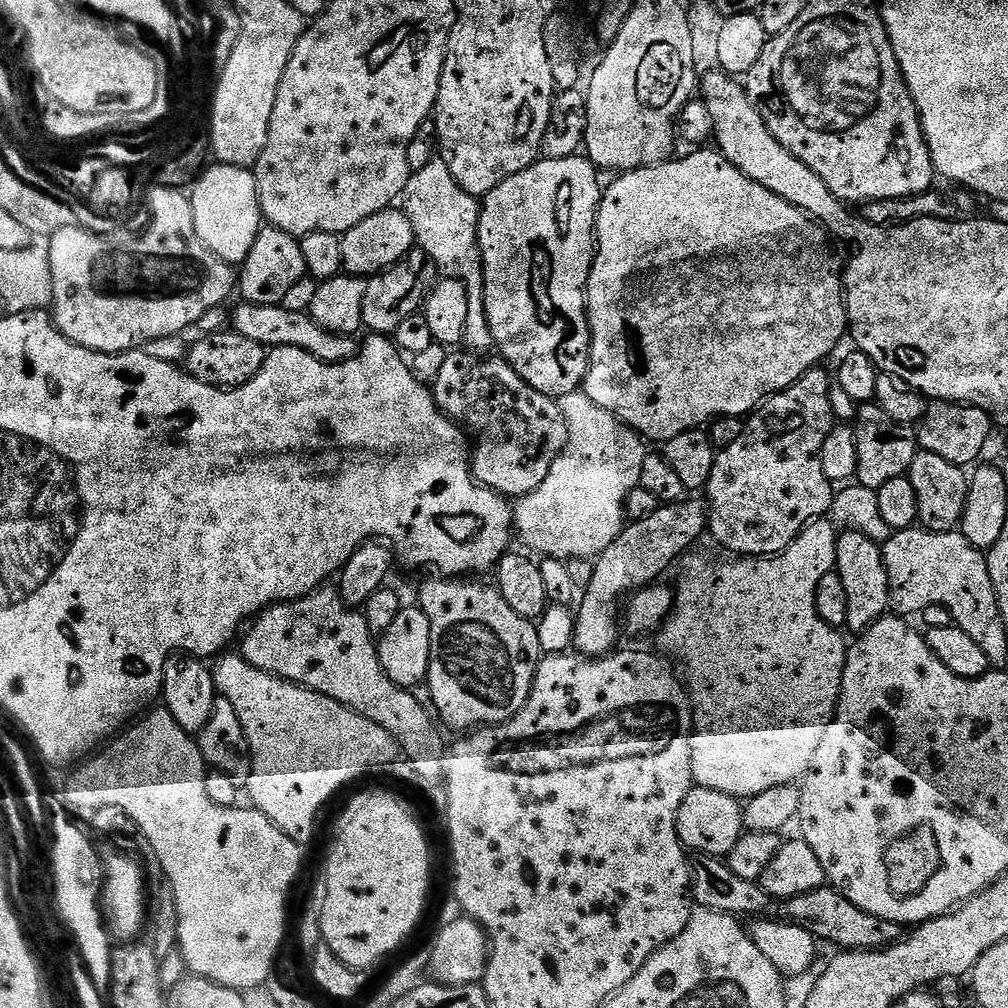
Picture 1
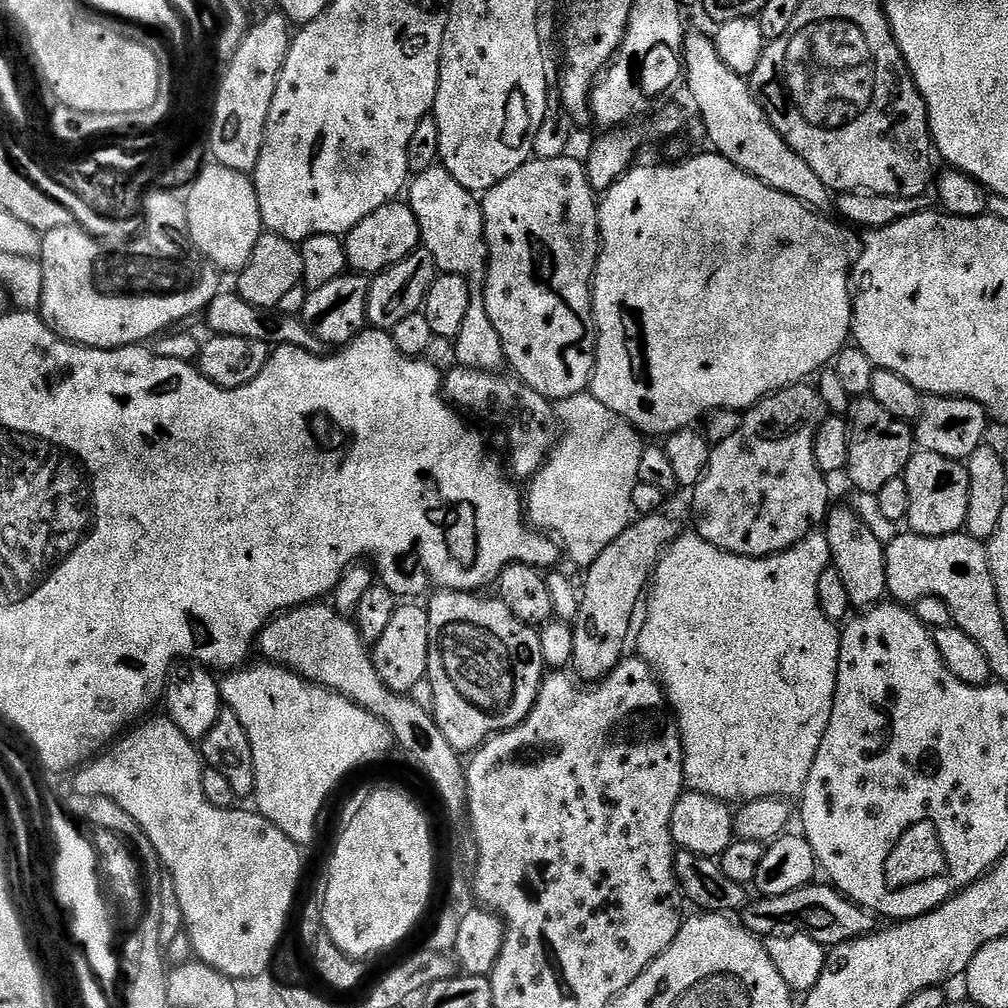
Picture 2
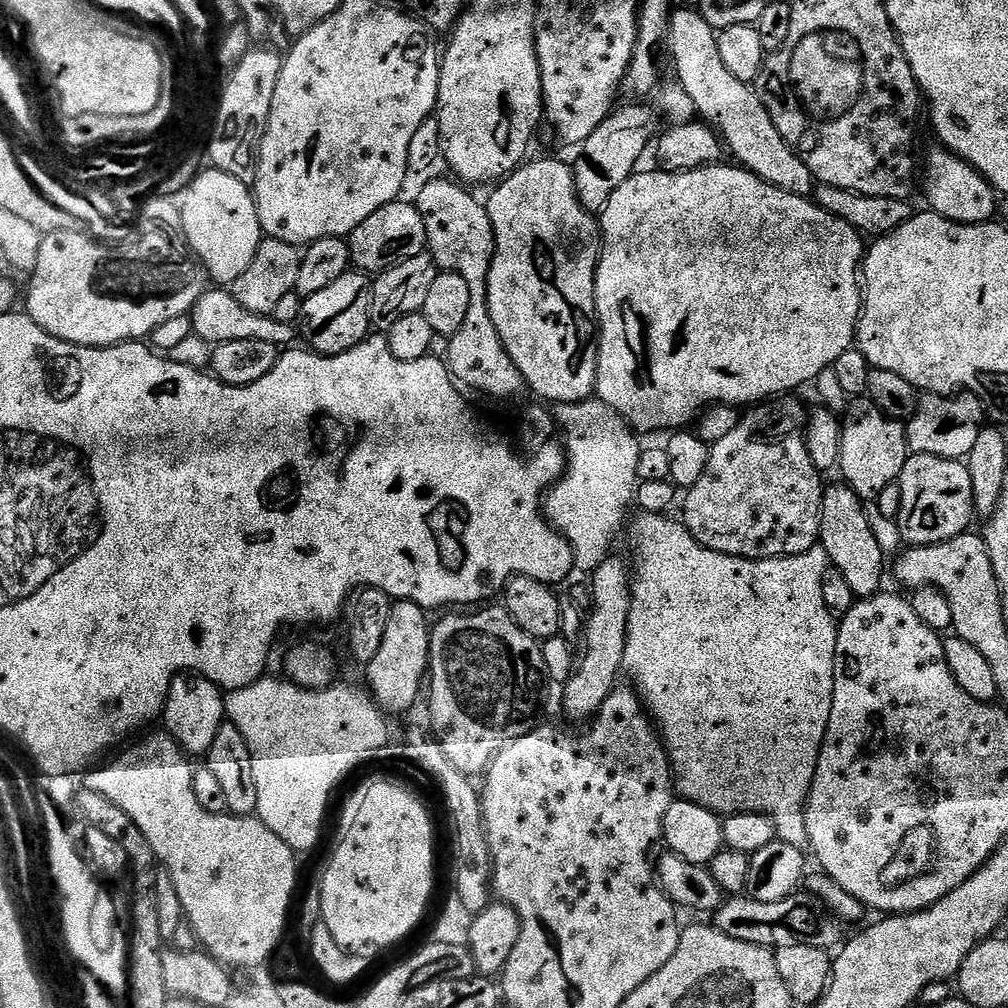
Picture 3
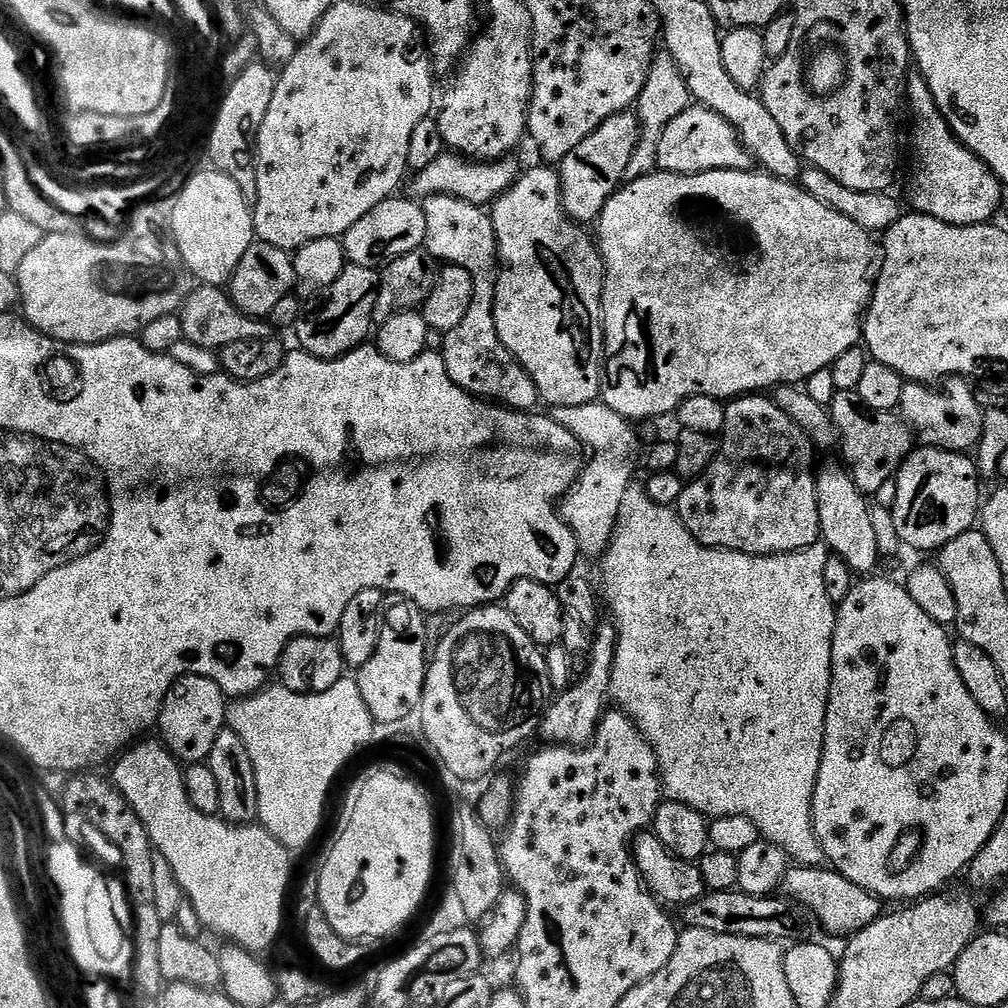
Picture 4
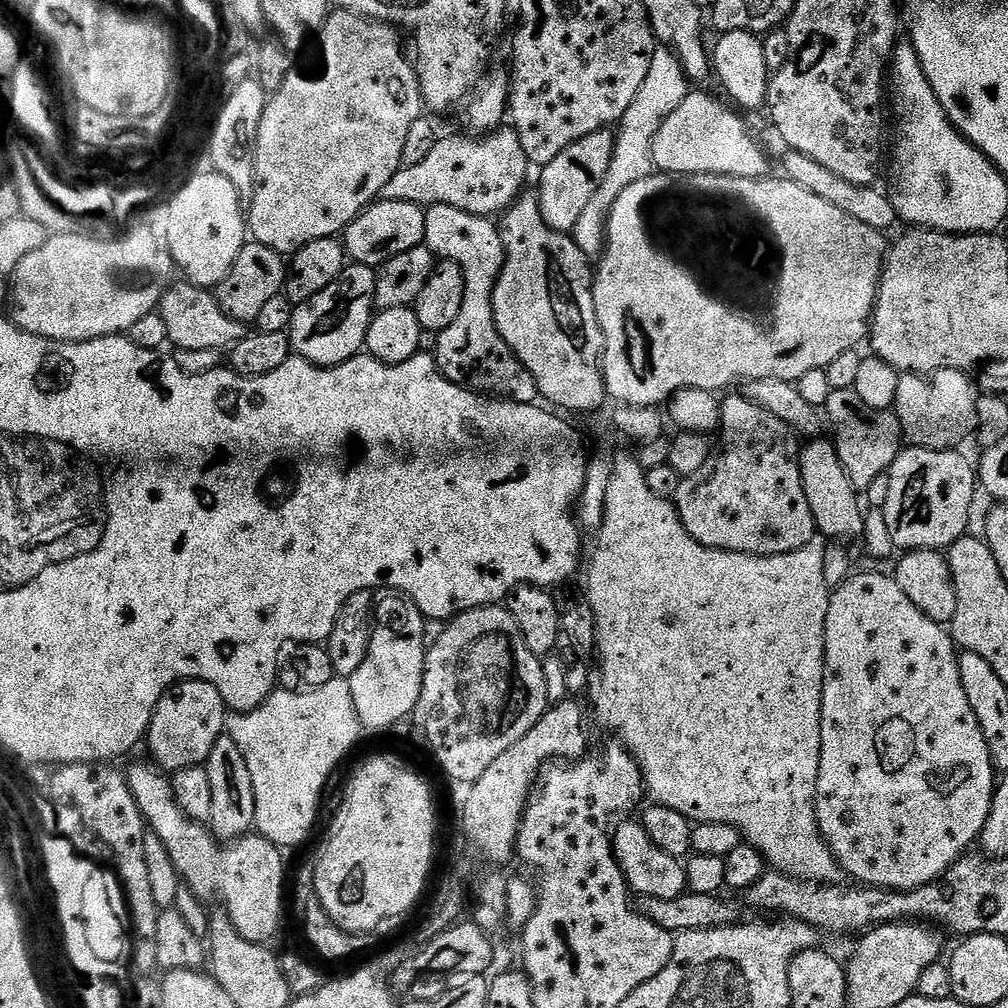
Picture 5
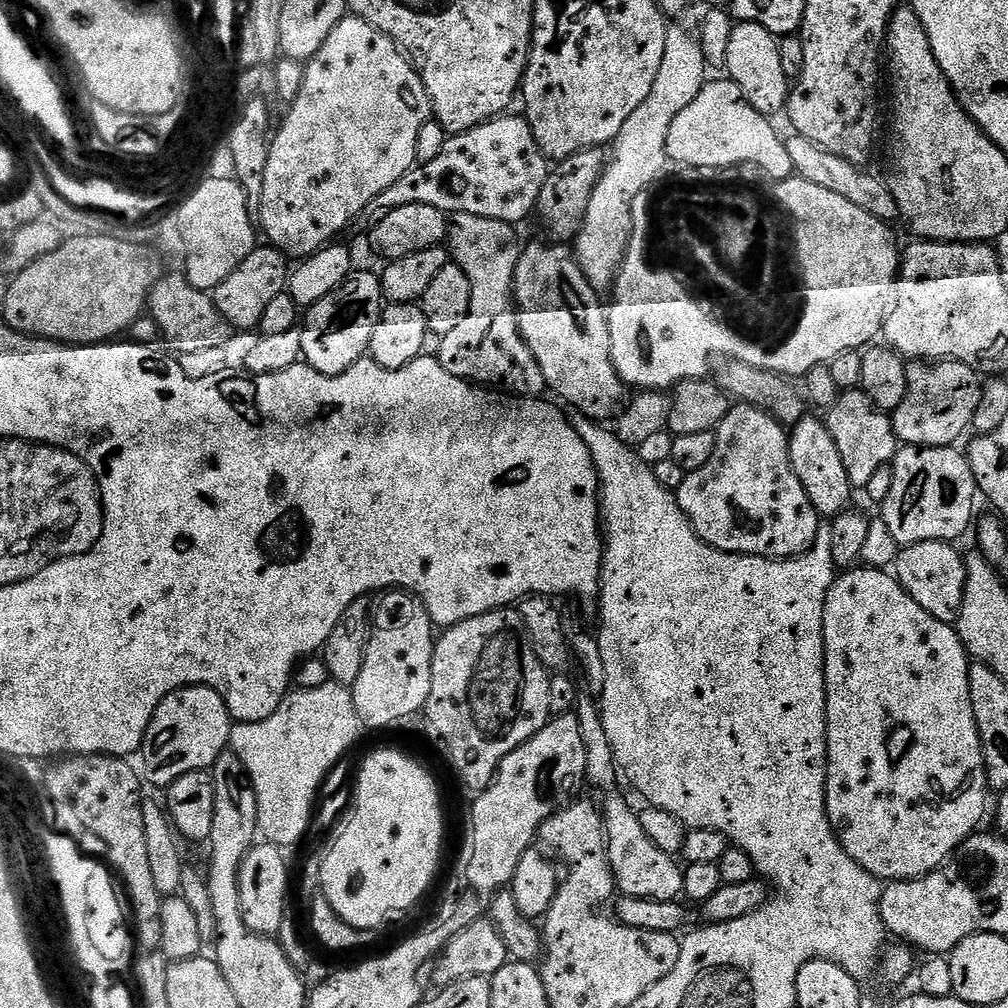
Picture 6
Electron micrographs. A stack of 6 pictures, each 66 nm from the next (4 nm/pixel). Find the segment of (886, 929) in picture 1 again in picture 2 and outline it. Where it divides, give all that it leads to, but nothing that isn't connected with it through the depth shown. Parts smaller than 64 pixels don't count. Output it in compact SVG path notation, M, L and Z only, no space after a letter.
M820 883L805 884L803 888L790 894L756 898L745 904L738 913L741 926L748 931L745 933L756 938L806 934L806 938L814 938L814 942L818 942L826 950L831 950L847 940L856 940L859 936L877 931L878 924L875 924L877 921L873 913L837 892L831 883Z

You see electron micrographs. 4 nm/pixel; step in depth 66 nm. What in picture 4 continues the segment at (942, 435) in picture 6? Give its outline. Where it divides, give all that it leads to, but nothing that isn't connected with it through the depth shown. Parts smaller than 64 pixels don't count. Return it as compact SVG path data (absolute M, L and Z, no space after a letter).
M964 378L949 379L943 386L905 383L899 411L907 420L913 437L923 447L945 448L948 452L963 453L975 449L982 434L985 409L980 408L979 402L976 401L977 393L974 388L972 393L971 386L973 388L973 385Z

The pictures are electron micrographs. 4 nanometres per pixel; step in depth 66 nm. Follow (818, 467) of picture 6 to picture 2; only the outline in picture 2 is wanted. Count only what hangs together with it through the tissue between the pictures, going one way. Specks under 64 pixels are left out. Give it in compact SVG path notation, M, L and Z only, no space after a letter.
M848 506L833 507L826 517L822 531L830 542L831 567L836 568L842 577L846 594L850 594L853 609L867 610L881 603L888 591L884 557L886 545L874 538L870 526L866 526L866 522L862 522L862 518L858 518L858 514Z

